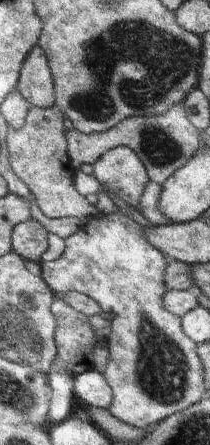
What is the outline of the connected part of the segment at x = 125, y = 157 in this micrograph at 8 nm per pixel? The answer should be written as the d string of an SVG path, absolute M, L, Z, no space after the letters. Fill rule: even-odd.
M115 147L101 156L100 160L96 160L92 166L94 177L104 187L138 210L136 204L150 178L134 150Z

